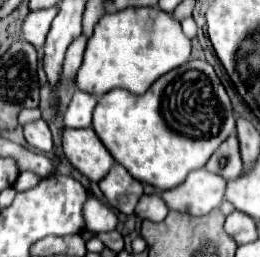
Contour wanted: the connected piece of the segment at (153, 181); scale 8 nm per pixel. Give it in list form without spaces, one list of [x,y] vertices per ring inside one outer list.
[[[189,60],[163,74],[141,96],[123,88],[103,94],[93,110],[93,130],[131,176],[157,190],[171,190],[191,170],[203,168],[215,148],[235,134],[235,112],[213,66],[205,60]]]

